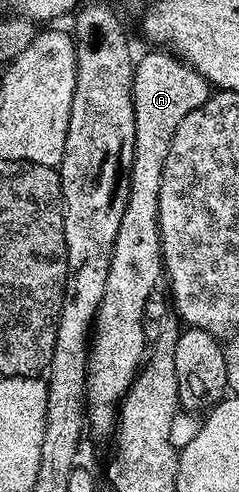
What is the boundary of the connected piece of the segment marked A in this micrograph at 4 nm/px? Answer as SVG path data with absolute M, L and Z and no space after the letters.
M149 49L145 56L136 60L133 69L133 108L135 109L135 145L133 146L133 164L129 170L129 196L127 197L127 205L123 209L123 219L119 221L119 233L115 237L115 245L111 253L111 265L107 273L107 289L103 289L103 301L97 307L97 315L95 318L95 330L91 335L91 350L87 360L87 374L85 376L85 402L87 404L87 431L91 436L94 435L97 439L108 440L110 436L117 430L117 417L119 414L119 404L124 399L125 394L129 392L130 385L136 379L139 368L142 366L143 360L147 355L147 340L145 338L145 306L147 305L147 297L154 294L158 290L157 282L162 282L163 279L163 260L161 257L161 226L157 218L159 217L159 185L163 181L163 169L167 161L167 153L171 149L171 141L175 129L179 129L179 121L183 121L183 117L187 117L187 113L191 113L195 109L199 109L199 105L203 105L211 94L211 84L207 82L196 71L194 67L189 67L178 59L176 55L170 53L165 49Z

